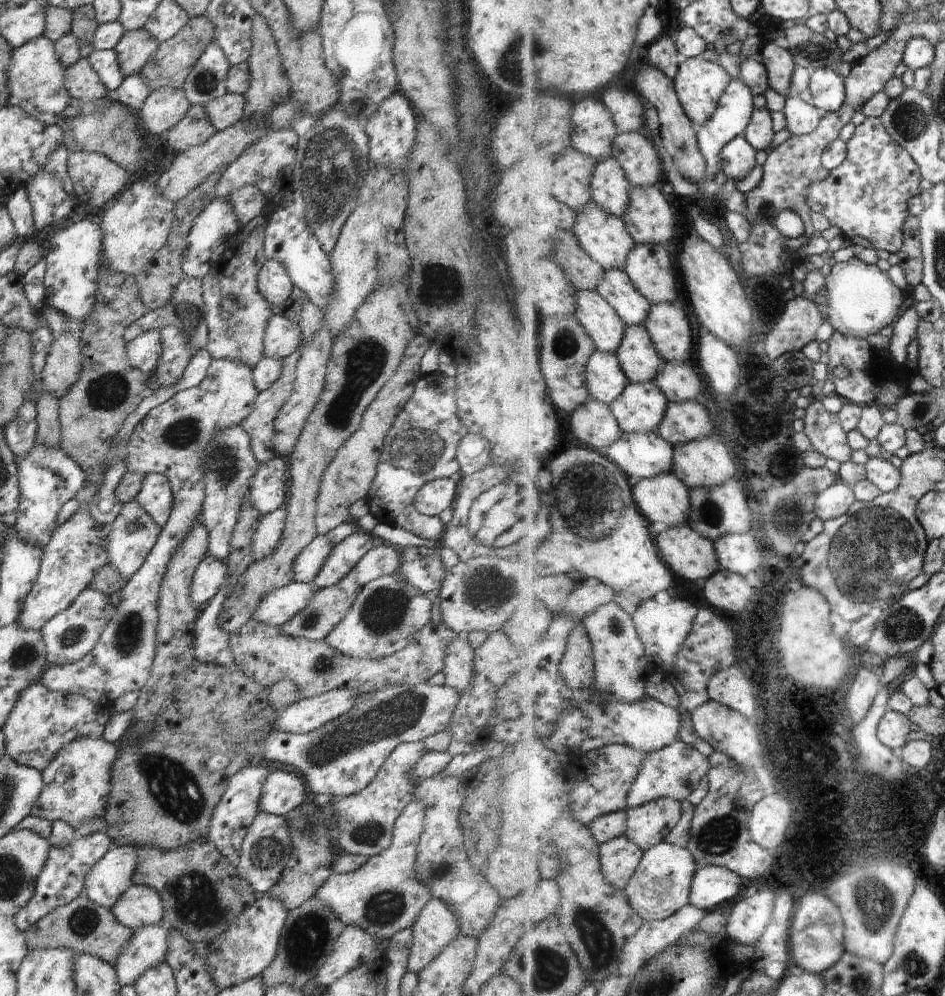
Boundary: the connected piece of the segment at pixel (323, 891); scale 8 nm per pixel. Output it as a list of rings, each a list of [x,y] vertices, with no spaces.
[[[411,799],[396,819],[390,848],[367,858],[368,862],[348,874],[334,873],[320,886],[315,897],[330,908],[344,926],[358,926],[370,936],[388,940],[397,932],[411,929],[432,898],[426,884],[414,872],[418,843],[424,830],[424,806]]]

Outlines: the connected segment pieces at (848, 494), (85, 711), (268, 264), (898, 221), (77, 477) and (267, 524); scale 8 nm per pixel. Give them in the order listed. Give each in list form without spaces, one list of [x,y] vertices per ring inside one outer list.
[[[839,480],[834,486],[828,488],[818,496],[816,500],[816,514],[822,520],[838,518],[849,513],[850,509],[857,504],[857,494],[853,487]]]
[[[41,683],[22,690],[8,722],[3,726],[5,734],[5,754],[24,767],[44,772],[54,756],[70,742],[90,736],[103,736],[110,715],[110,707],[105,707],[79,694],[62,694],[48,690]]]
[[[268,259],[262,265],[258,275],[258,290],[260,290],[262,298],[265,298],[266,302],[270,302],[274,309],[290,296],[294,287],[295,284],[292,282],[290,274],[278,260]]]
[[[882,117],[867,118],[856,128],[848,146],[849,155],[846,162],[838,170],[831,172],[828,180],[813,183],[801,196],[810,200],[810,206],[814,211],[828,216],[846,238],[860,236],[872,242],[878,250],[898,253],[905,245],[905,222],[911,215],[910,200],[922,192],[920,182],[923,174],[919,164],[914,156],[888,132]]]
[[[36,446],[30,450],[26,458],[17,462],[18,484],[20,486],[20,510],[14,526],[14,534],[22,538],[22,542],[32,542],[34,546],[40,546],[45,551],[50,544],[52,534],[59,527],[56,522],[62,506],[87,485],[84,470],[64,452],[57,448]]]
[[[284,506],[260,517],[252,532],[252,554],[256,562],[274,554],[282,538],[285,522]]]

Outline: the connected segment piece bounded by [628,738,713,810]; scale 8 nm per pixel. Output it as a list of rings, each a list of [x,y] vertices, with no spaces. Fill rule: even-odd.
[[[680,738],[673,745],[654,751],[650,753],[650,758],[646,758],[645,765],[642,766],[642,774],[634,782],[633,792],[630,793],[628,810],[637,809],[661,798],[675,798],[684,802],[700,788],[702,782],[707,781],[712,769],[713,763],[710,762],[710,757]]]

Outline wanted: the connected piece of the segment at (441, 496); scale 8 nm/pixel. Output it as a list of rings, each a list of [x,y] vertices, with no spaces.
[[[451,477],[427,482],[414,496],[414,508],[420,514],[438,516],[454,504],[457,483]]]

